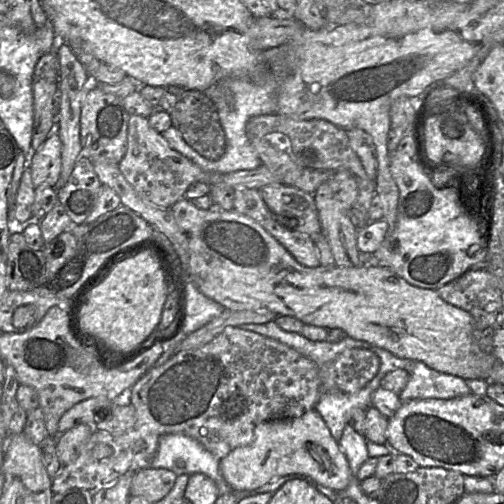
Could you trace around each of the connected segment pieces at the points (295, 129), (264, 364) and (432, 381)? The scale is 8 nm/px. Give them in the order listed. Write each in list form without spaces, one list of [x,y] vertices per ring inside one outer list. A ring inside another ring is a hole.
[[[271,114],[252,117],[246,124],[246,133],[262,164],[285,185],[314,194],[336,172],[349,171],[358,186],[358,196],[348,211],[349,216],[356,229],[371,222],[368,210],[376,194],[375,181],[367,175],[359,157],[352,150],[346,129],[322,119],[295,120],[280,114]]]
[[[227,327],[222,333],[217,335],[211,342],[202,347],[184,350],[174,354],[168,361],[159,367],[152,367],[132,386],[130,403],[135,408],[136,421],[132,428],[122,433],[111,433],[103,430],[94,430],[89,440],[84,445],[77,459],[60,468],[58,474],[52,479],[52,491],[54,494],[62,493],[70,488],[80,488],[95,492],[96,490],[110,484],[119,476],[129,473],[137,472],[144,468],[149,468],[150,464],[157,452],[159,438],[165,434],[184,434],[199,441],[209,452],[221,459],[226,457],[232,450],[240,446],[250,444],[254,436],[254,428],[261,422],[277,419],[292,419],[300,417],[310,410],[315,409],[319,399],[325,393],[344,393],[353,394],[360,391],[370,380],[377,374],[380,367],[379,357],[368,349],[352,348],[343,351],[334,360],[324,364],[317,365],[315,362],[302,355],[295,349],[266,336],[257,334],[255,332],[243,330],[240,327]],[[103,443],[109,445],[113,452],[110,456],[95,459],[92,456],[92,449],[96,444]]]
[[[413,362],[409,380],[398,394],[403,402],[414,399],[451,399],[471,392],[466,380],[428,367],[423,362]]]

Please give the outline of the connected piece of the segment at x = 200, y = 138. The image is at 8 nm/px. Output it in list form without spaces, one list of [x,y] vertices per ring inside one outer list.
[[[185,90],[181,95],[177,96],[177,103],[171,111],[171,119],[172,126],[180,131],[185,142],[201,156],[208,160],[216,161],[224,155],[226,151],[226,138],[220,123],[218,110],[211,98],[206,96],[203,91]]]

